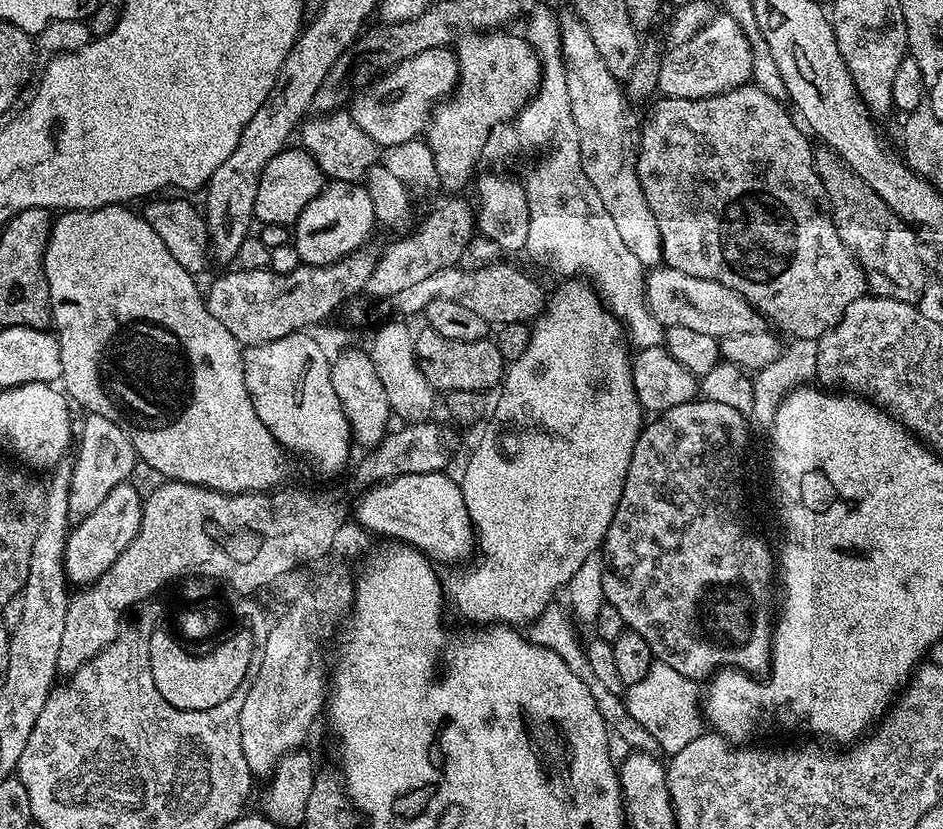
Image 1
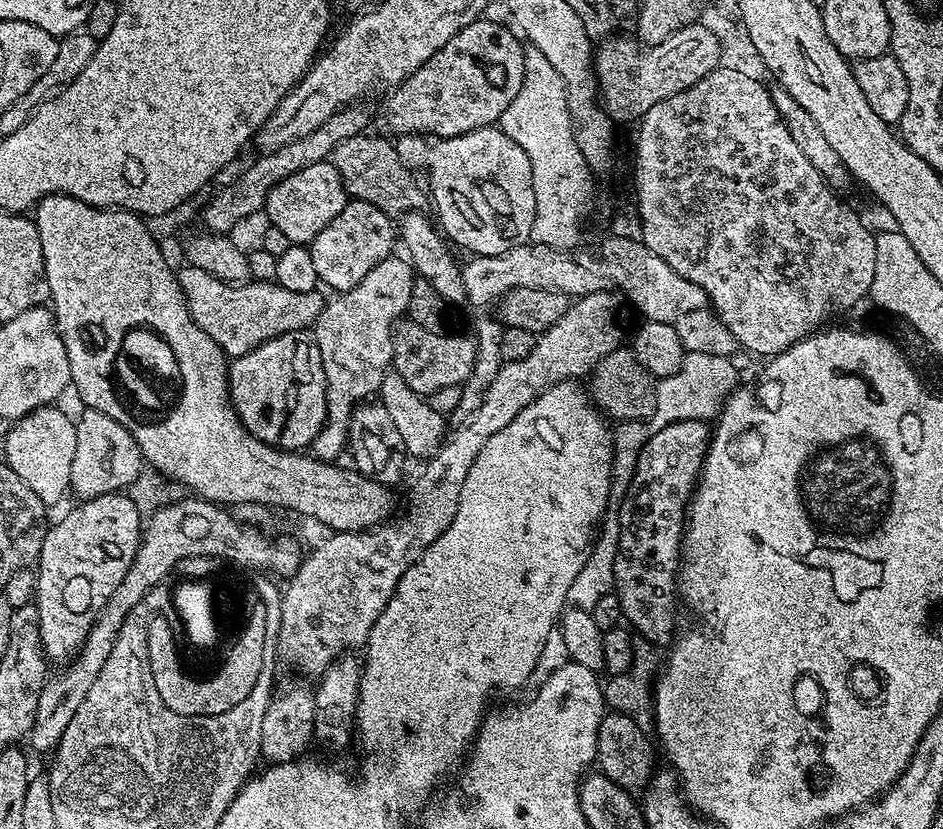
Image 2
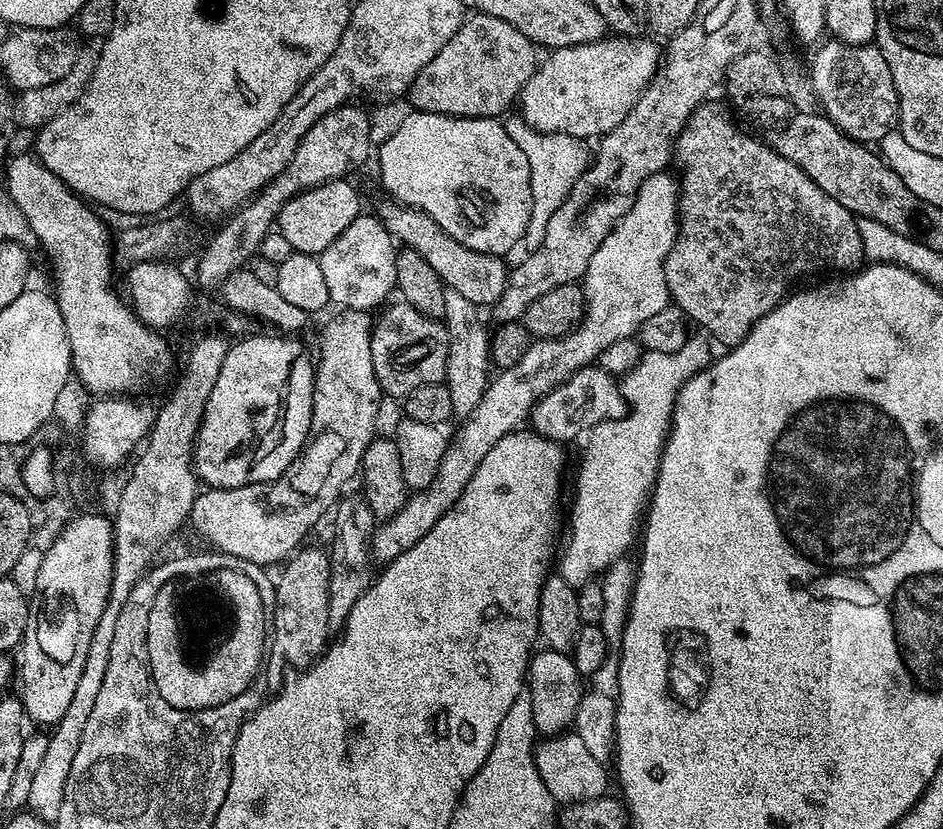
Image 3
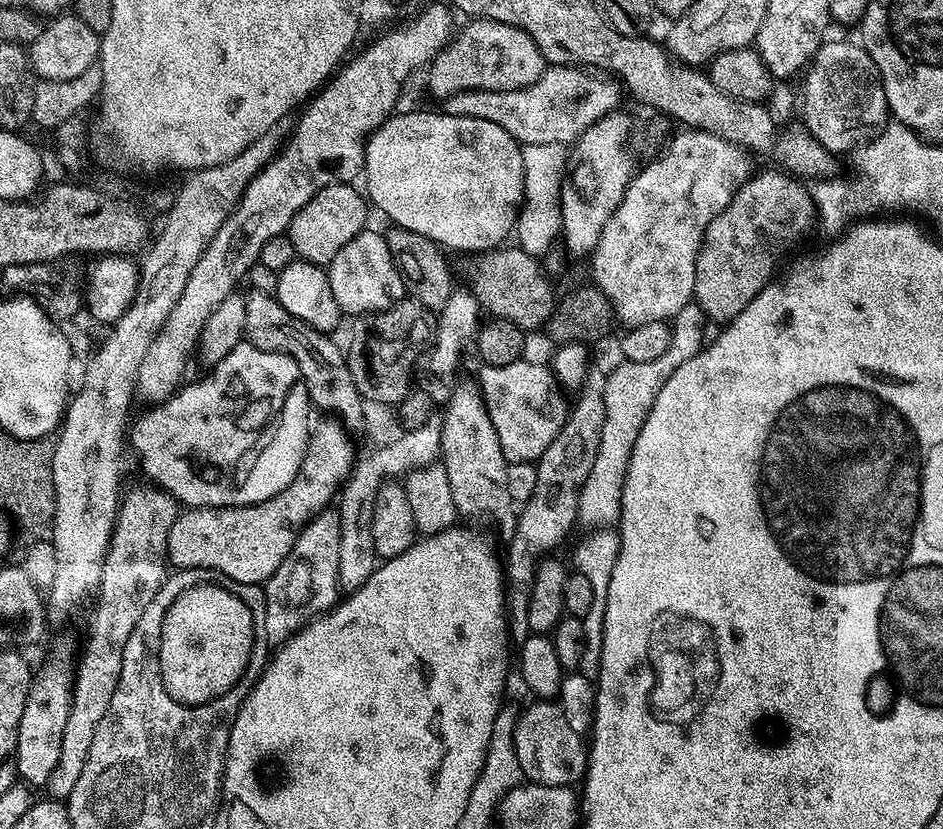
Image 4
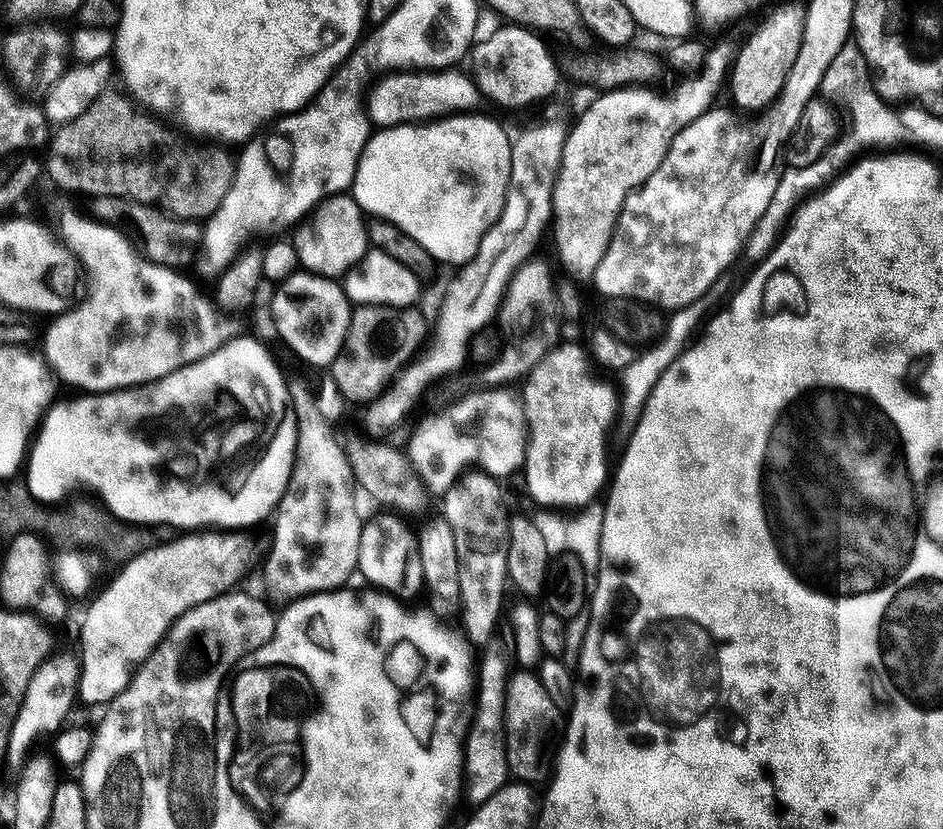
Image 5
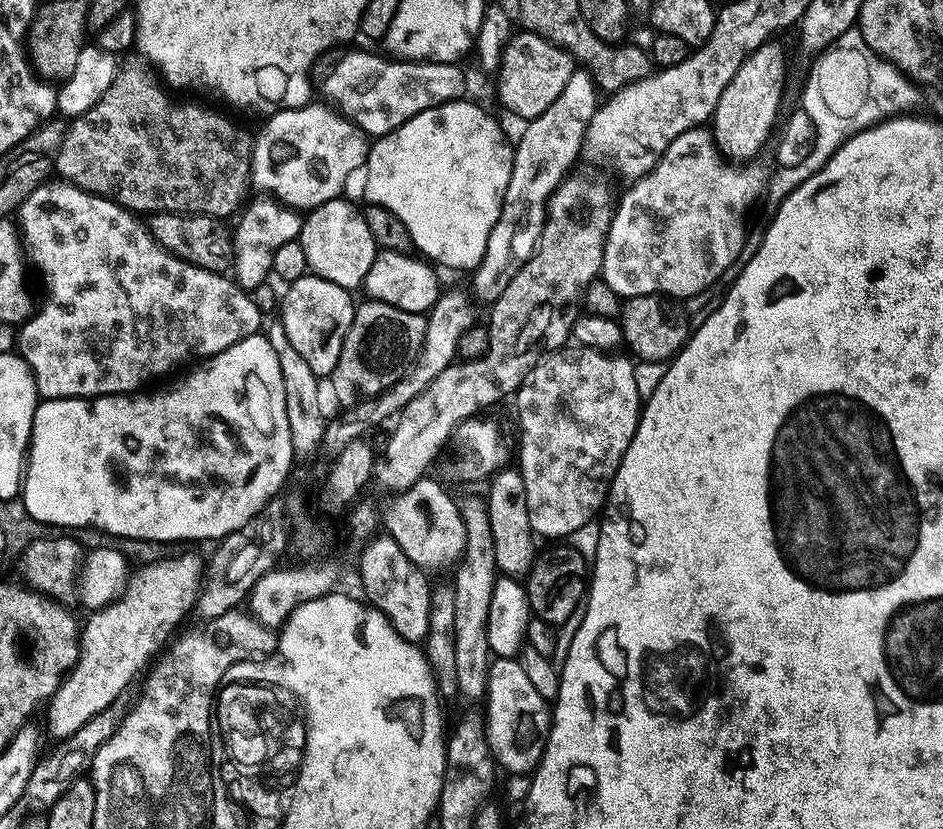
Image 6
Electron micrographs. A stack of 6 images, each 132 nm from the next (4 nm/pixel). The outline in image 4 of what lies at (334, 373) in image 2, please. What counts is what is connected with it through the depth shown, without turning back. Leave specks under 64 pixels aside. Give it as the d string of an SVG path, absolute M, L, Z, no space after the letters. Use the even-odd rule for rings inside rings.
M324 418L320 425L311 429L308 445L302 458L302 466L298 474L294 474L294 482L282 490L282 494L274 494L274 498L266 498L266 502L258 502L250 506L234 506L233 508L188 508L181 511L176 517L174 526L170 526L166 560L172 563L173 569L207 568L209 573L225 576L225 581L236 584L263 585L274 570L286 558L292 549L292 543L301 528L316 516L325 511L328 504L333 503L334 497L339 493L343 483L352 472L352 466L358 459L358 451L352 445L353 437L348 429L336 418Z

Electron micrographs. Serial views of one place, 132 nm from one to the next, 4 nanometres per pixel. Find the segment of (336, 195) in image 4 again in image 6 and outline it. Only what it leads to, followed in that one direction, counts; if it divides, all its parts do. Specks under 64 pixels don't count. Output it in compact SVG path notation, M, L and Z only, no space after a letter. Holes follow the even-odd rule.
M344 199L327 200L311 209L303 217L298 239L302 251L306 253L309 273L343 288L356 290L363 285L366 274L370 274L378 249L374 234L370 234L370 226L366 226L363 211Z

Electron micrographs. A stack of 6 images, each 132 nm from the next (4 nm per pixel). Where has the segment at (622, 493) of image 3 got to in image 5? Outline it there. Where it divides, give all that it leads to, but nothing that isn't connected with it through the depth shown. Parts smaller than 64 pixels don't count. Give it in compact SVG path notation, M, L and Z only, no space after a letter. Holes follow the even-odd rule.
M706 295L702 298L698 298L692 304L688 304L685 308L675 309L675 311L667 317L664 330L660 333L655 343L653 343L647 350L641 351L639 355L637 355L636 360L630 362L630 366L626 366L624 371L619 373L618 424L621 424L625 430L635 428L640 420L642 410L646 406L646 402L654 390L654 386L658 386L658 378L662 378L662 374L666 374L666 370L670 365L672 365L673 362L680 357L680 353L688 347L690 341L693 339L692 331L695 330L696 323L698 323L698 328L701 321L713 311L712 299L713 297L711 295Z

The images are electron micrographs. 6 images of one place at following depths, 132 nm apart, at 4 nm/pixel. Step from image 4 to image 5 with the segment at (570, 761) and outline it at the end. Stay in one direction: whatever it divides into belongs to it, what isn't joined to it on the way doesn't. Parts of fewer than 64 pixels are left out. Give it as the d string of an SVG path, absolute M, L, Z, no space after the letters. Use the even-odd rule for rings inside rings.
M532 670L513 671L508 680L506 710L504 711L504 741L509 773L517 781L533 782L544 768L544 735L556 728L556 703L546 694L539 675Z

